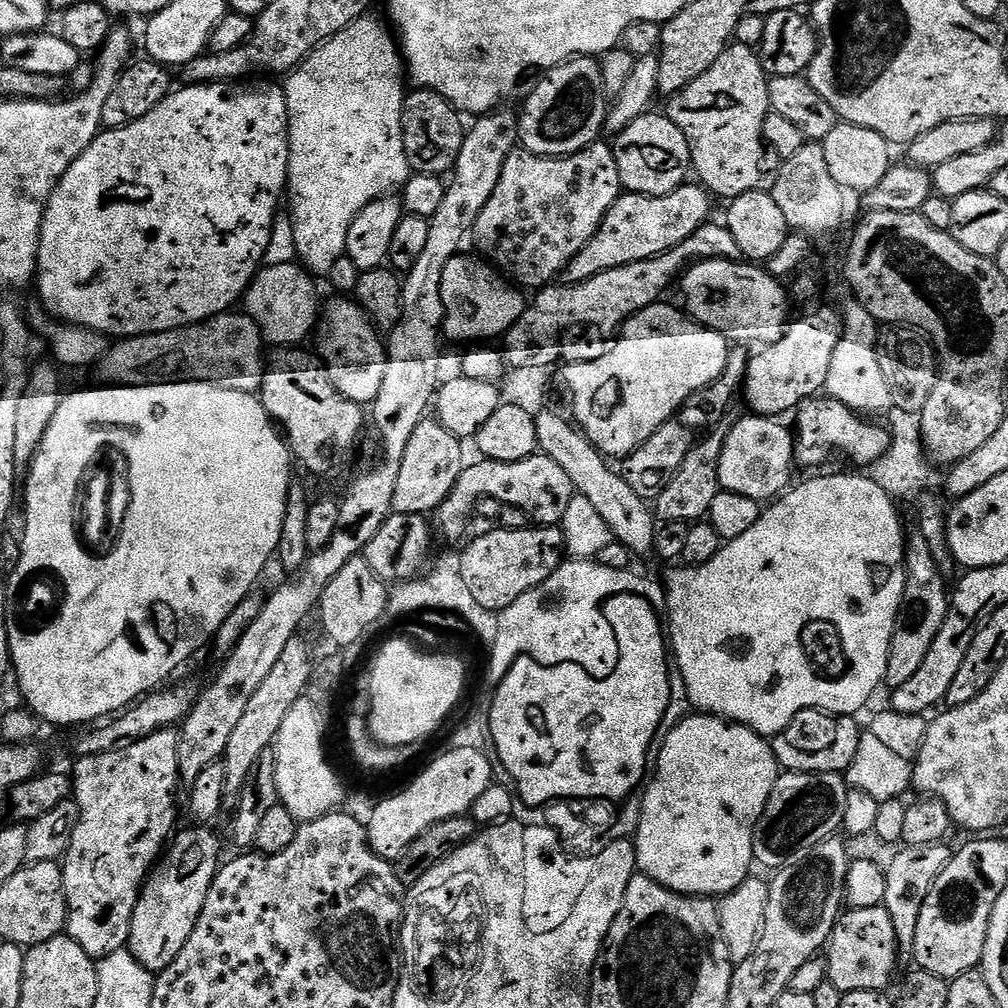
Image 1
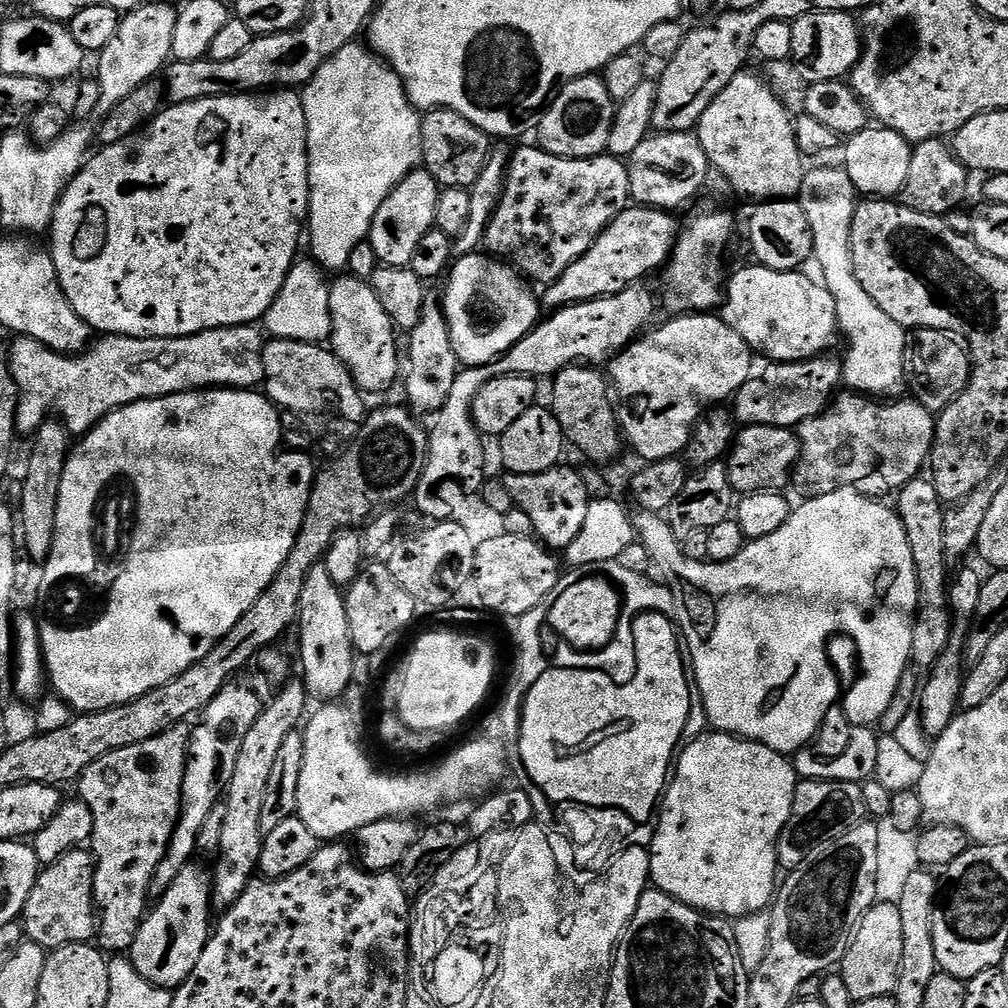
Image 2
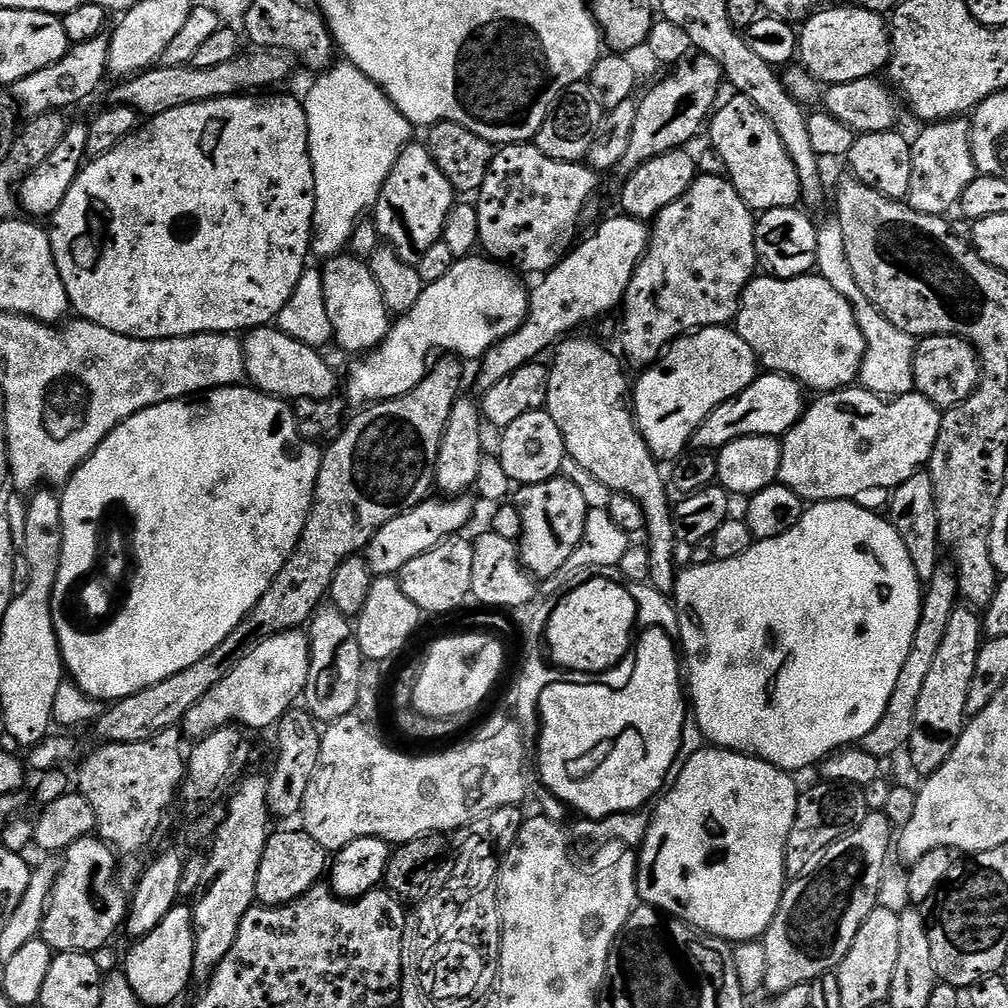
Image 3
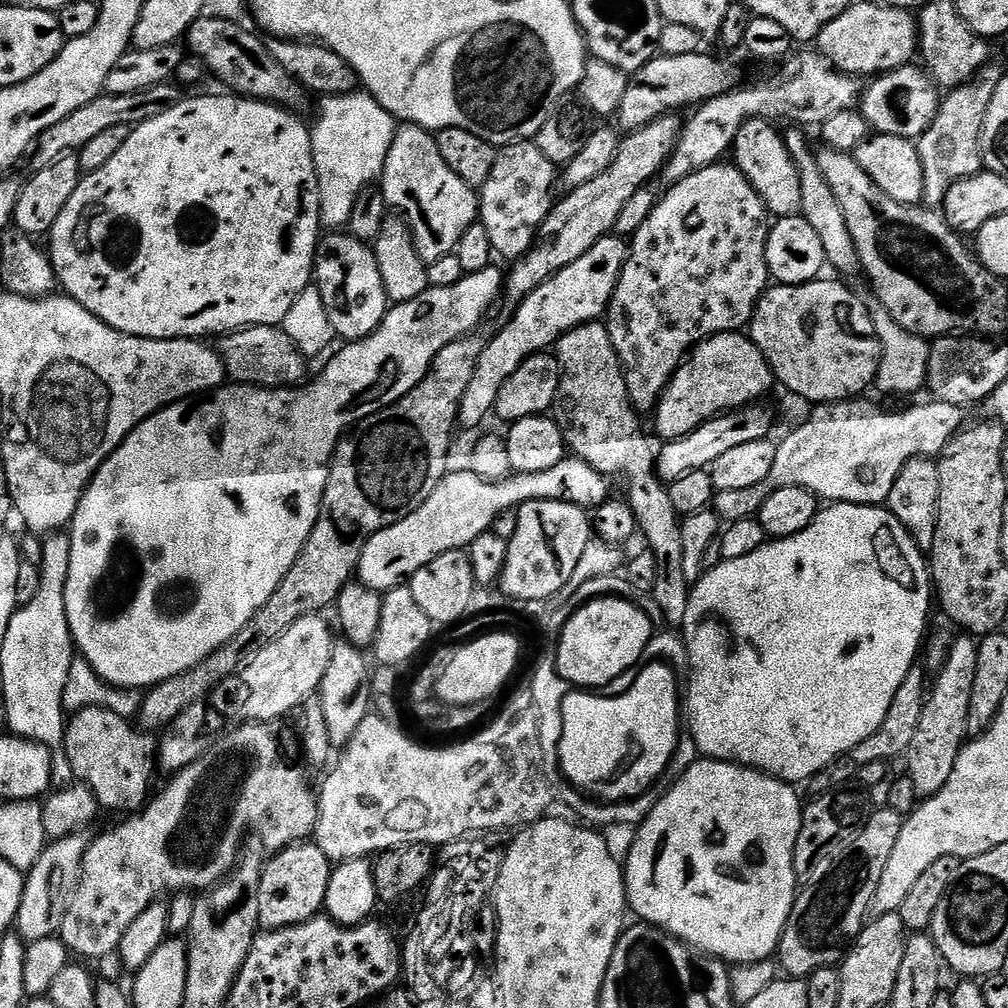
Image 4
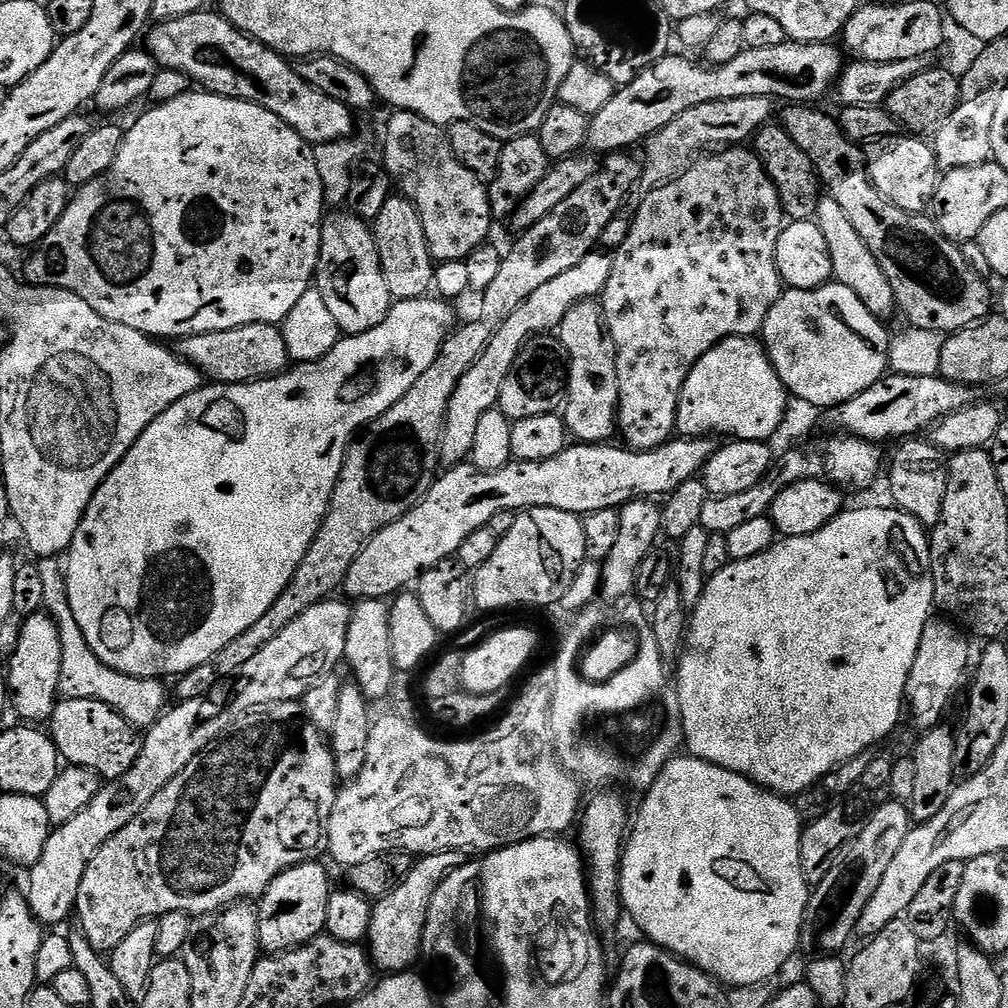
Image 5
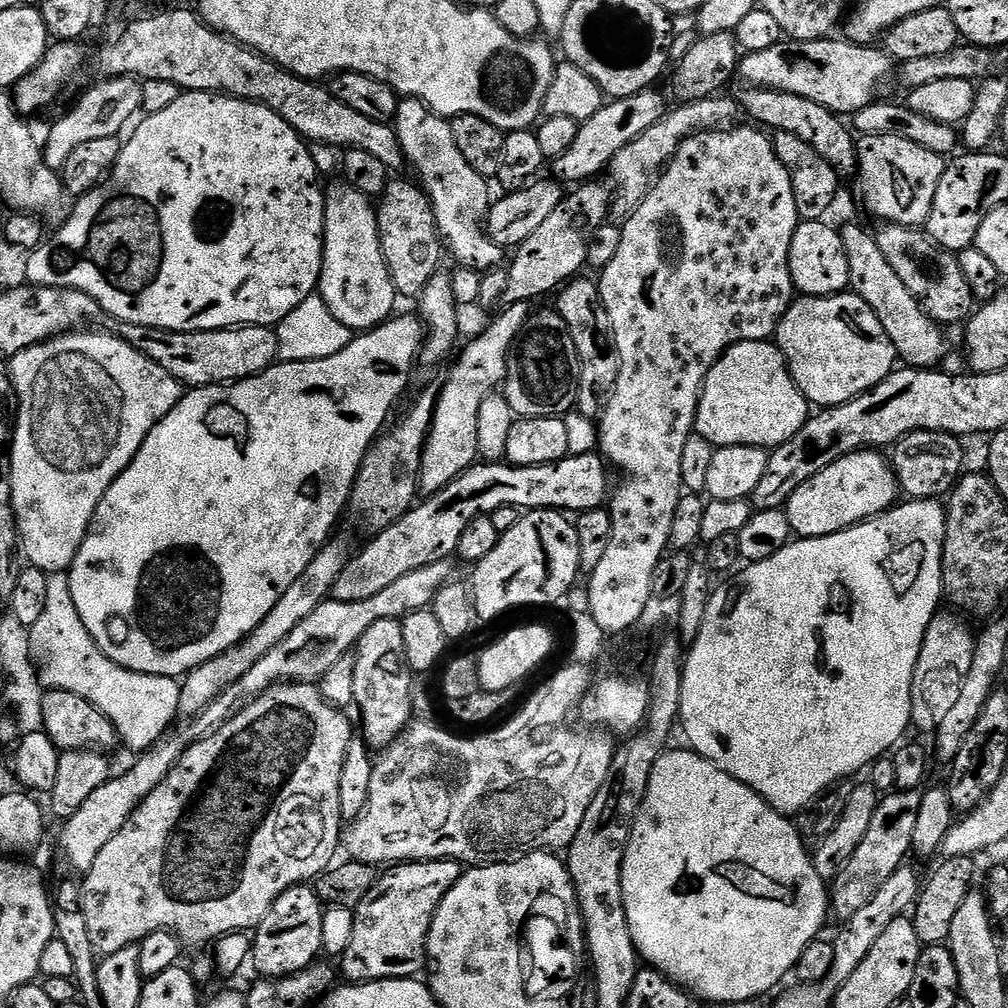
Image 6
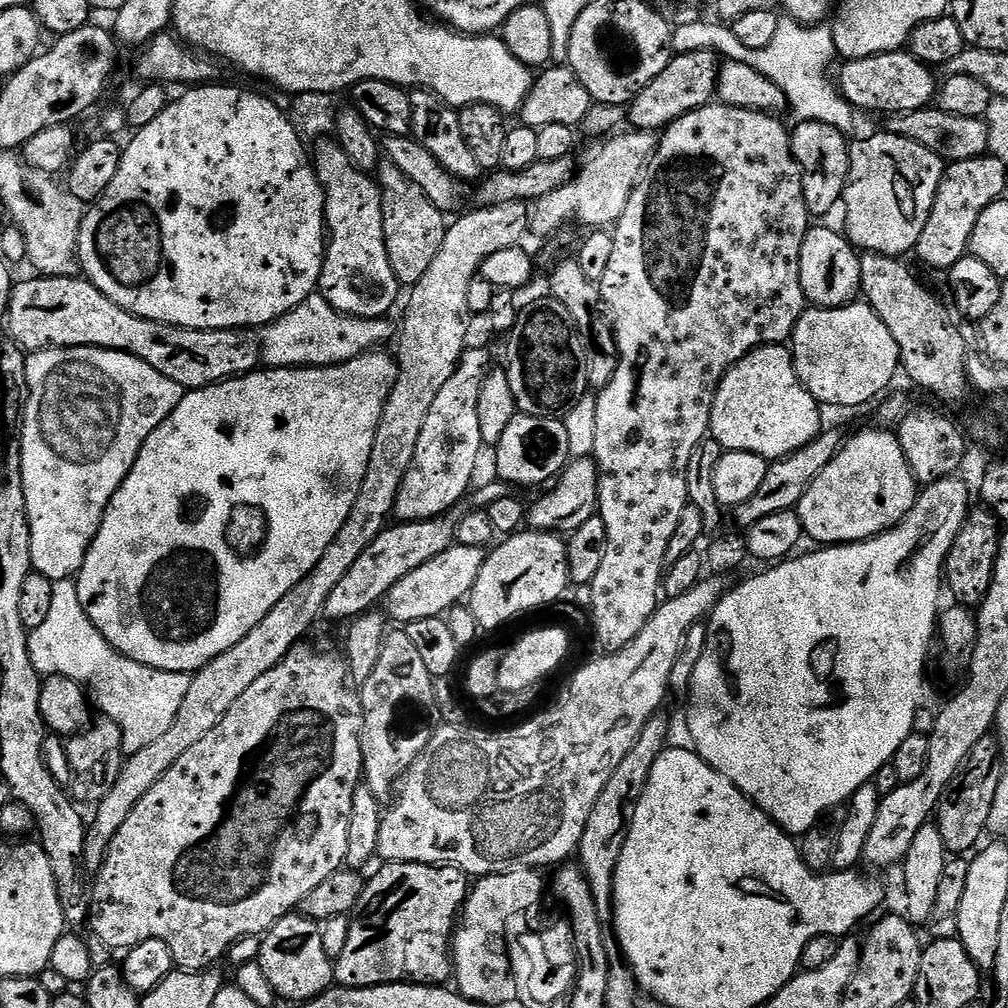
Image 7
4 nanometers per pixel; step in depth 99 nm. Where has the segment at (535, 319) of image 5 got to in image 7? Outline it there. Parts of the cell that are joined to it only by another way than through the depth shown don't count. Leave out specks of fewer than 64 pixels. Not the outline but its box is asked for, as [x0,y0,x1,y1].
[394,347,490,522]

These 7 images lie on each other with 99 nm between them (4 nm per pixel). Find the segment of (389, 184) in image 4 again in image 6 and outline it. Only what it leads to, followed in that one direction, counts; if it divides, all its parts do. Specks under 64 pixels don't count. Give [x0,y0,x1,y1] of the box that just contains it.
[394,98,506,274]

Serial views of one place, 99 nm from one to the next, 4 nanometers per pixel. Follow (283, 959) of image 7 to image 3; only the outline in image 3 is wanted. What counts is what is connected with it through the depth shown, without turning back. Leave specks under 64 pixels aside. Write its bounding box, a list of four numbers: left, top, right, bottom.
[256,831,330,908]

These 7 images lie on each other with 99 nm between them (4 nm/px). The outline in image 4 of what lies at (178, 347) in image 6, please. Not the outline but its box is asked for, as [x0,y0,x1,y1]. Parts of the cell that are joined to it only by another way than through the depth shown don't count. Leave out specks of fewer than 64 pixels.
[218,324,307,388]

